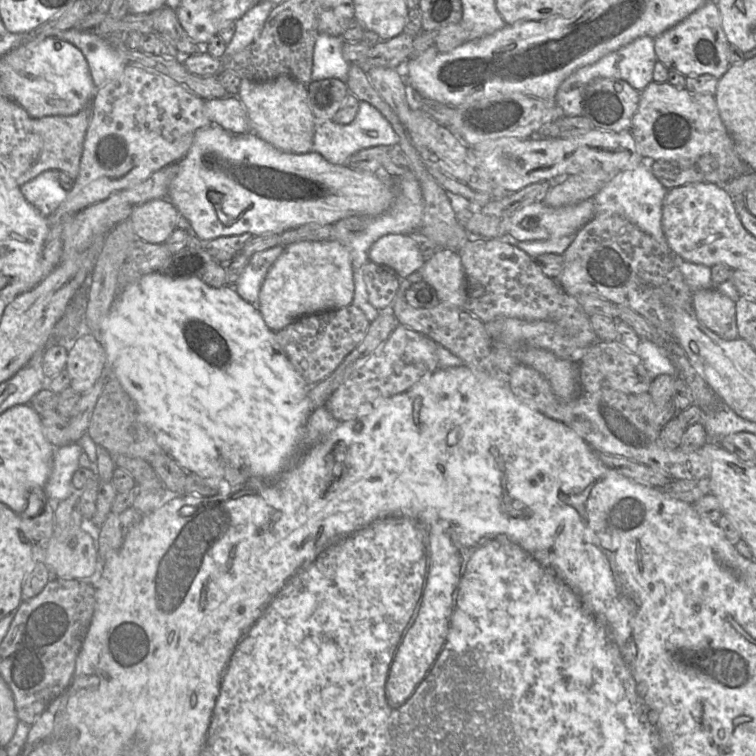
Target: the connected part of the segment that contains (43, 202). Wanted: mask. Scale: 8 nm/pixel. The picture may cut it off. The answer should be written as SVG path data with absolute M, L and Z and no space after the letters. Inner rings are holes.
M47 170L21 186L25 199L43 216L53 213L68 196L60 185L58 170Z

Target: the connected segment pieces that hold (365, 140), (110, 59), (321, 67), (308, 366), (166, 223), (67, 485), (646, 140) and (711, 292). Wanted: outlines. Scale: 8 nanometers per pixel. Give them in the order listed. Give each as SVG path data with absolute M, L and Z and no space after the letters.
M360 101L354 120L346 125L332 120L315 119L312 151L319 153L325 160L335 165L346 165L354 153L376 146L398 146L399 139L388 120L372 105Z
M73 27L59 32L56 38L73 44L82 52L88 63L90 74L96 88L101 88L116 79L128 65L125 59L127 50L118 50L115 45L110 44L106 39L94 33Z
M318 35L313 52L312 81L335 78L346 82L351 63L343 57L343 43L341 36Z
M353 304L303 316L274 332L274 341L309 386L326 379L364 339L370 322Z
M154 199L137 206L129 217L138 239L164 243L177 227L178 210L167 199Z
M78 443L56 448L51 472L43 488L52 505L58 505L59 502L75 492L72 485L72 477L74 472L80 467L79 457L82 451Z
M652 81L640 92L631 132L637 151L645 161L695 161L703 155L714 156L718 163L719 177L719 182L715 184L719 186L752 171L740 158L712 95L676 88L667 81Z
M716 287L693 293L692 304L698 320L722 339L739 337L737 329L736 302Z

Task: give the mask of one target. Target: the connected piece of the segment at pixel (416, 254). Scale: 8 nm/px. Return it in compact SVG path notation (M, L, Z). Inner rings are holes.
M387 234L375 241L368 252L369 261L392 269L401 279L420 270L426 261L414 234Z

